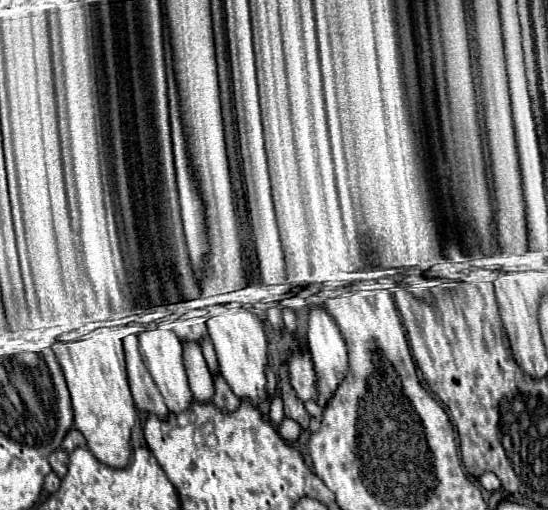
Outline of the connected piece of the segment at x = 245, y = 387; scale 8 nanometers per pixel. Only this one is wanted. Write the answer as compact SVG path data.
M228 309L220 315L210 315L208 321L208 333L214 343L220 373L240 399L250 399L254 405L260 405L266 401L266 353L268 353L268 341L262 323L256 319L256 315L248 309Z

